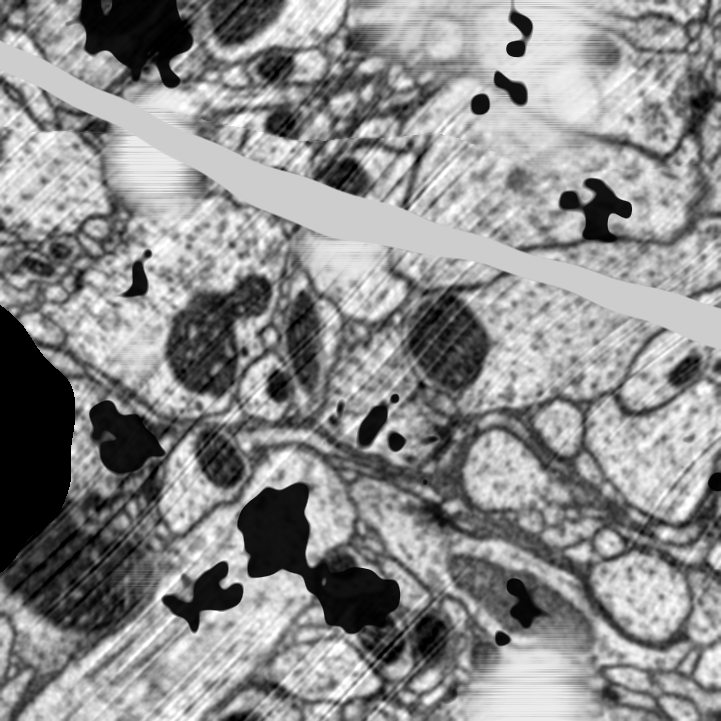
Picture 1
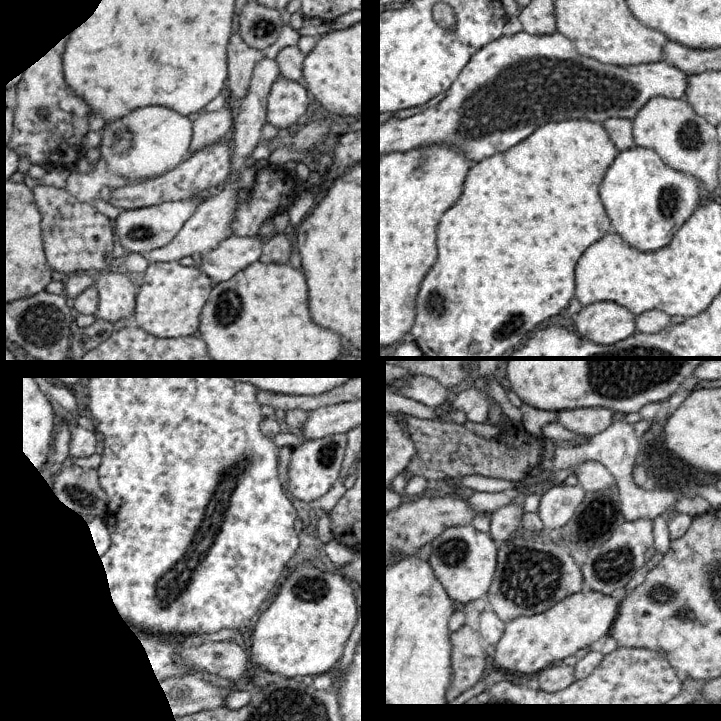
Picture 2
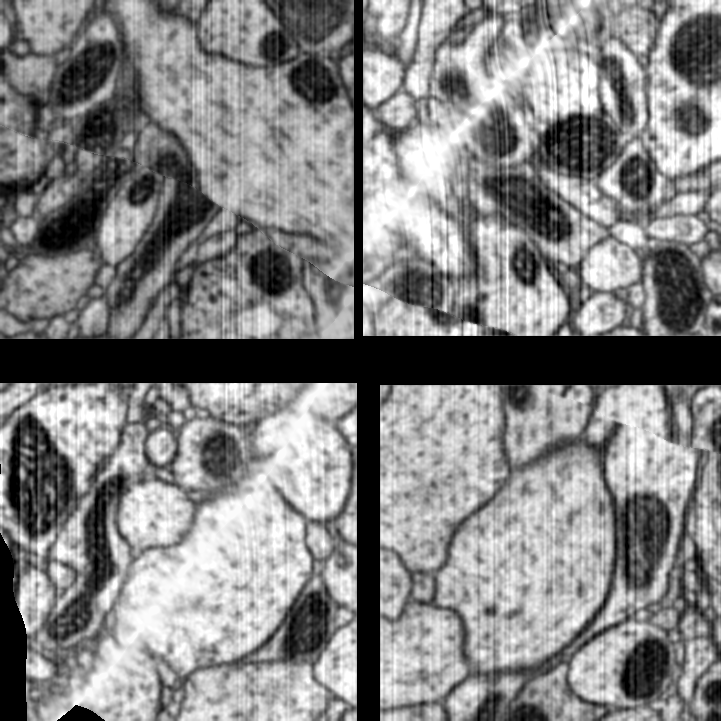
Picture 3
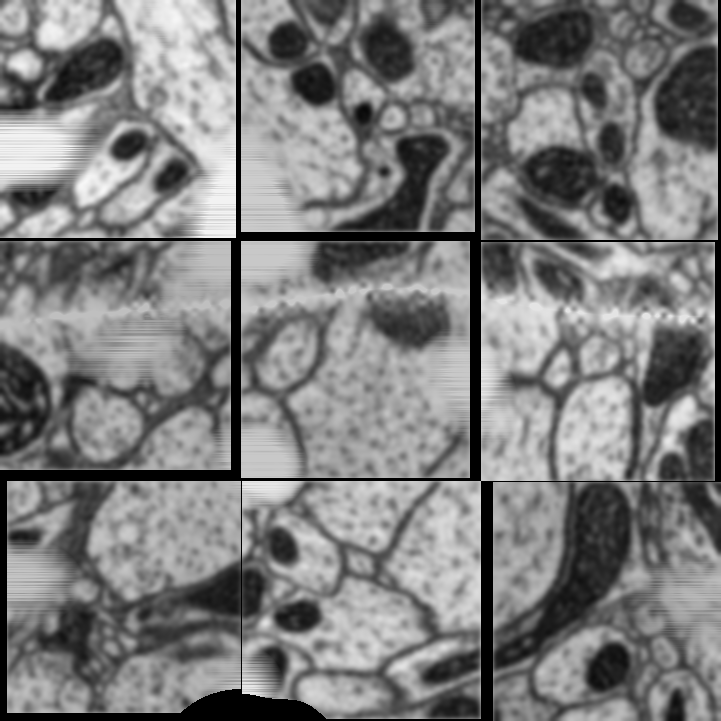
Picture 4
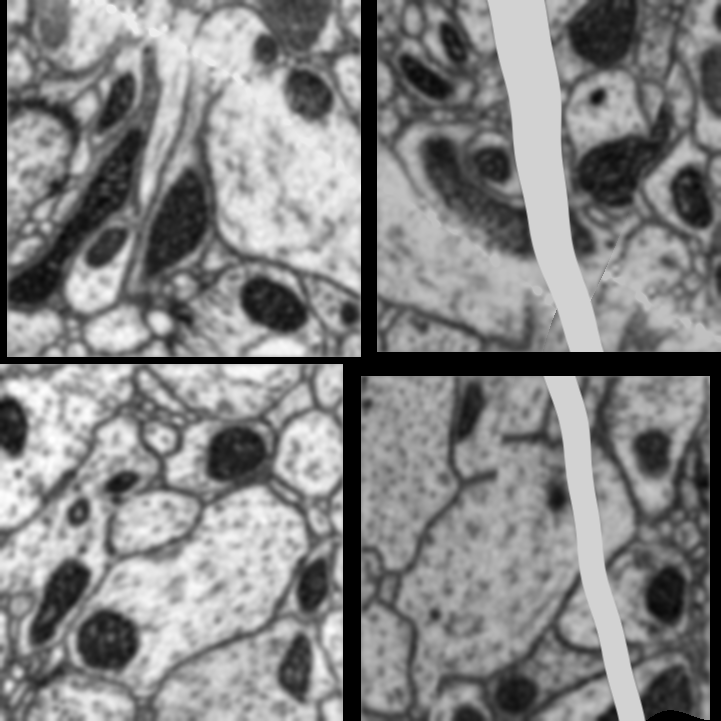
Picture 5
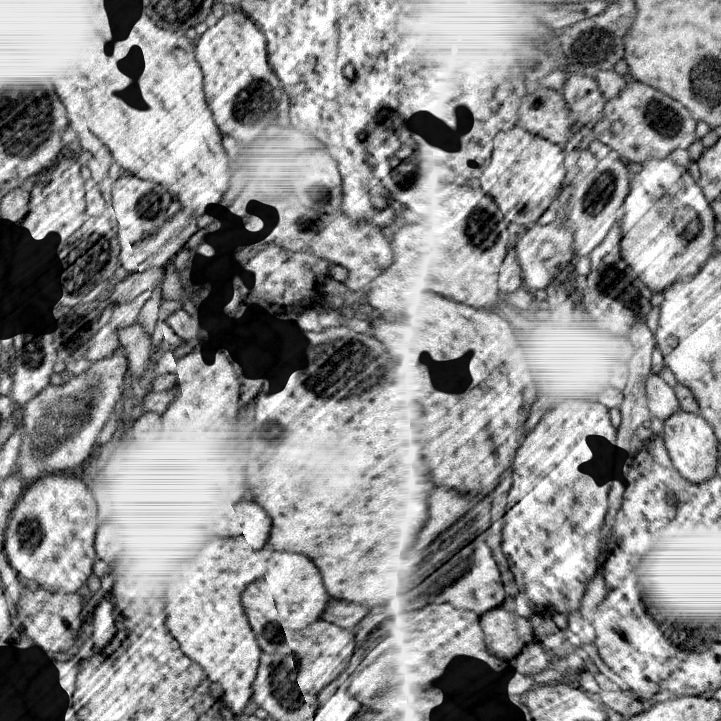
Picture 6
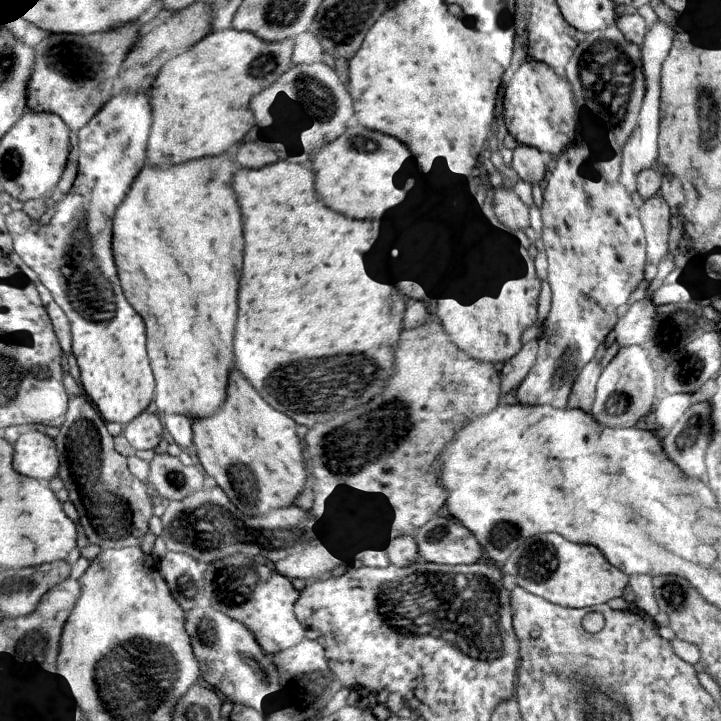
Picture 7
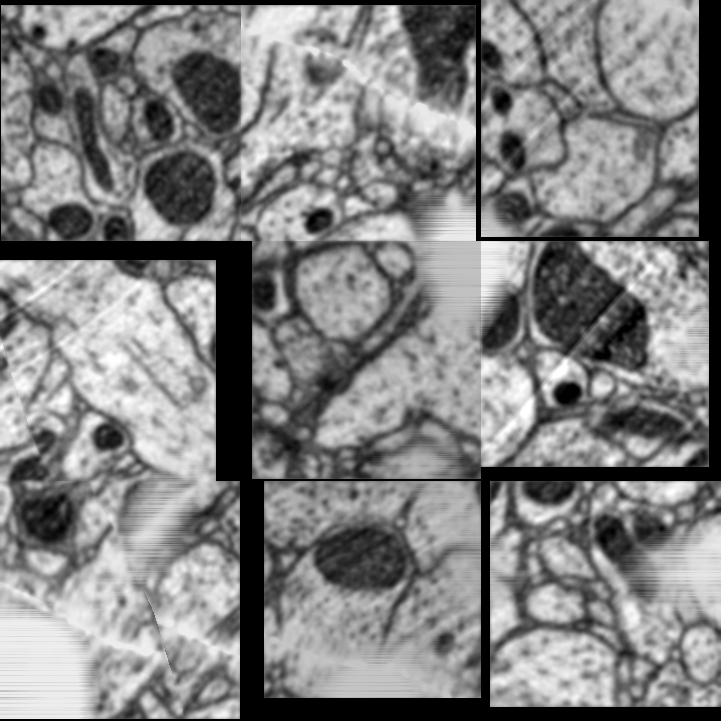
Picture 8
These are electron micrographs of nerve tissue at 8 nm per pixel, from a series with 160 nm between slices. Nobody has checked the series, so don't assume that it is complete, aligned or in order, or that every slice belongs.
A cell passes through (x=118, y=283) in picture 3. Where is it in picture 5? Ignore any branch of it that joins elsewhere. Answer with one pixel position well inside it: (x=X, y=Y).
(x=177, y=226)

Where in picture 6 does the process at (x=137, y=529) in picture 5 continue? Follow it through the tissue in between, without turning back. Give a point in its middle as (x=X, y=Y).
(x=50, y=538)

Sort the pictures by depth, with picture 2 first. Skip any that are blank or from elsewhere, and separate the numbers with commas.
2, 6, 1, 8, 7, 4, 3, 5

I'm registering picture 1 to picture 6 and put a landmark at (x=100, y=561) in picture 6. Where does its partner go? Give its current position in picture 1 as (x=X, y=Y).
(x=643, y=557)

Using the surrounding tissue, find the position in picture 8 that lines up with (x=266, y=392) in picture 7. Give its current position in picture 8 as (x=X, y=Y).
(x=407, y=571)

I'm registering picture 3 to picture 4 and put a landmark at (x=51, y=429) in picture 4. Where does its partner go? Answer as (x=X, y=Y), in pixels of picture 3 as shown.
(x=80, y=519)

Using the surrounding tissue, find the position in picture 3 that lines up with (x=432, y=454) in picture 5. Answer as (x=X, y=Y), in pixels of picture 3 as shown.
(x=471, y=462)

